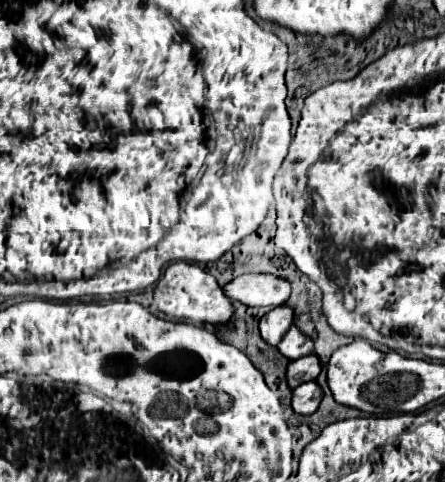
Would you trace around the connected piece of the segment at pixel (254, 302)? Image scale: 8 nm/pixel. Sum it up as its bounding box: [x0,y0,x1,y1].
[224,273,290,307]

